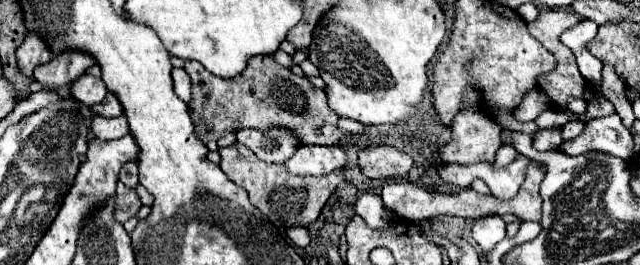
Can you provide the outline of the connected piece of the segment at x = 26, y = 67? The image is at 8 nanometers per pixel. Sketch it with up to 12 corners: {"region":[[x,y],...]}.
{"region":[[38,33],[20,45],[20,71],[30,77],[34,67],[52,57]]}

